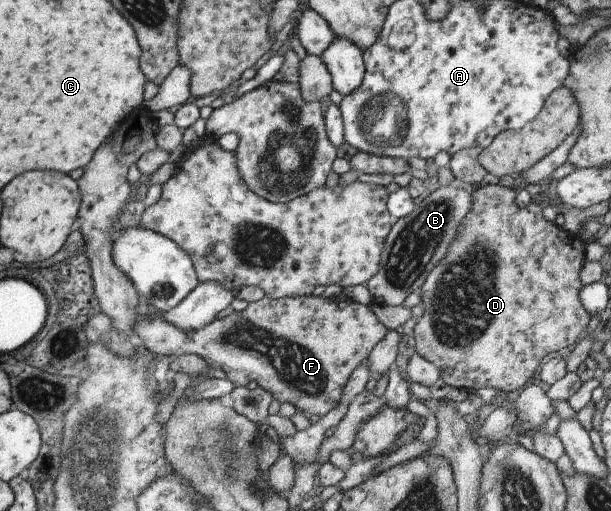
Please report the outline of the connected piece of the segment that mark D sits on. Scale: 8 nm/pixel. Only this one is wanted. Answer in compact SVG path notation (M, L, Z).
M515 185L479 186L471 193L472 205L470 211L458 224L456 235L451 244L448 244L444 257L439 264L432 268L432 271L422 282L422 288L419 292L423 301L425 311L420 319L417 320L414 327L414 337L416 342L416 351L432 362L439 370L443 382L456 389L465 389L475 392L479 388L497 388L503 392L519 390L532 382L535 378L537 368L541 366L541 360L551 354L551 352L562 352L567 346L571 346L579 338L583 330L592 322L592 316L583 308L579 300L579 291L584 285L582 283L580 272L585 261L585 249L583 238L579 234L572 235L565 232L555 222L547 221L543 217L543 206L539 203L531 202L524 208L515 203L515 197L519 192L519 187Z

